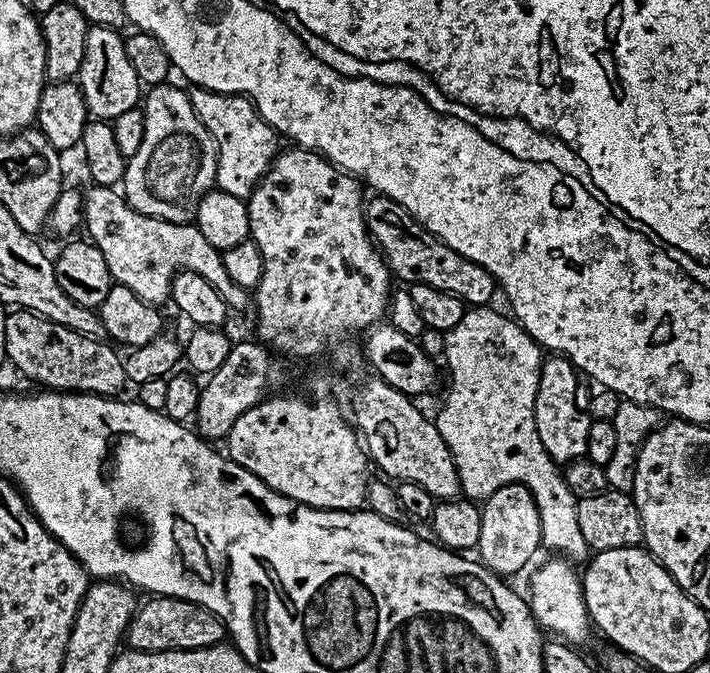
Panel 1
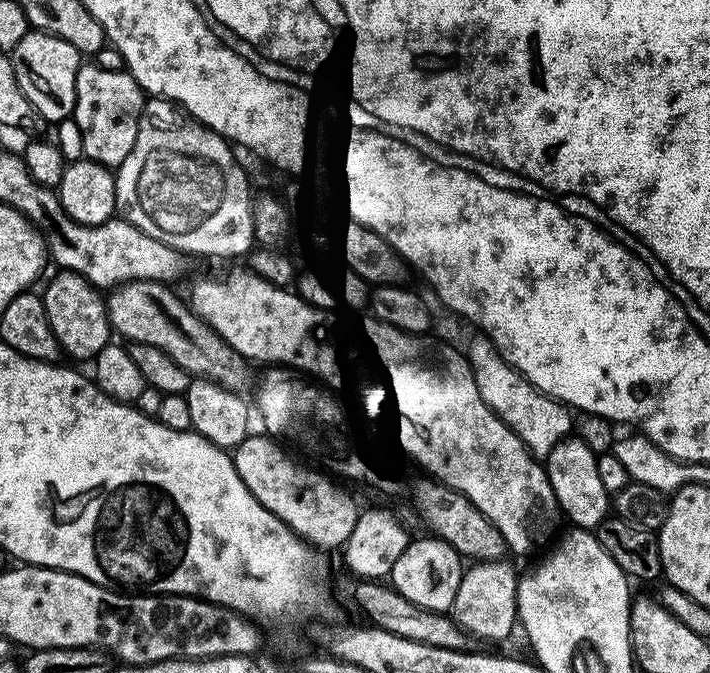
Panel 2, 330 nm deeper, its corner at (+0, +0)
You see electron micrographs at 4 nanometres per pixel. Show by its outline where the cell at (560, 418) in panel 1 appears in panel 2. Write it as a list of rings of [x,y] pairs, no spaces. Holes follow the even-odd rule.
[[[575,438],[560,440],[554,450],[546,457],[548,481],[560,504],[561,513],[573,521],[575,527],[595,530],[610,512],[610,493],[602,486],[602,478],[598,478],[597,453],[586,446],[586,442]]]

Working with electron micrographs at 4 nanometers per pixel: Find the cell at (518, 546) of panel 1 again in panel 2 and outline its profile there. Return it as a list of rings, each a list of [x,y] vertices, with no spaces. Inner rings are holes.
[[[486,560],[476,562],[471,565],[473,568],[463,573],[458,586],[458,594],[454,594],[454,602],[450,609],[450,615],[455,620],[458,627],[465,633],[477,636],[480,640],[504,640],[512,632],[512,627],[517,627],[518,616],[515,611],[516,607],[516,586],[518,583],[518,572],[508,565],[504,560]],[[492,608],[509,608],[509,612],[503,616],[500,612],[495,612]]]

